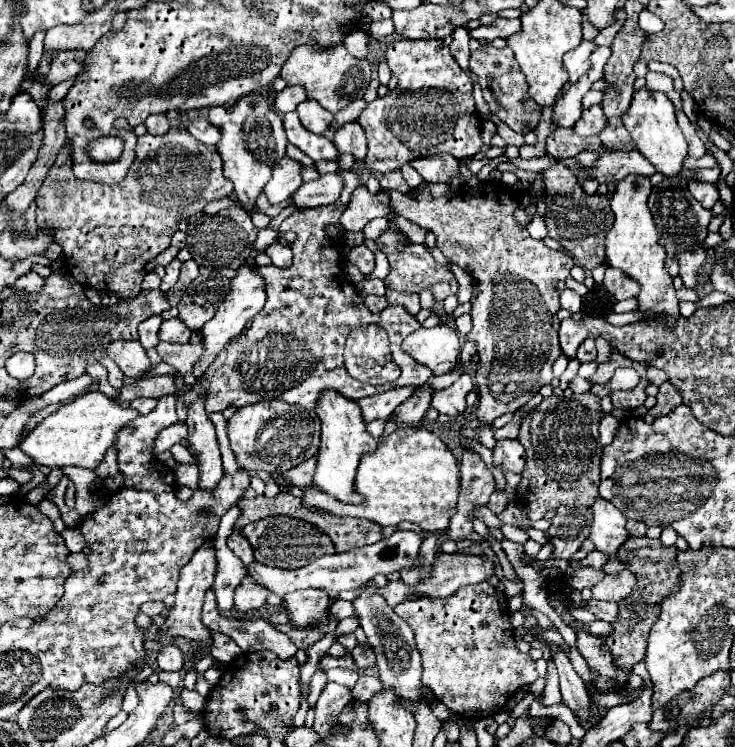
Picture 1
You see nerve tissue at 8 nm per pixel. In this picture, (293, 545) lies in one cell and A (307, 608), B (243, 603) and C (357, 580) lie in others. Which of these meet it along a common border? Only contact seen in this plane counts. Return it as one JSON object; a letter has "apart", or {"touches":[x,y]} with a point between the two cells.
{"A":"apart","B":"apart","C":{"touches":[293,568]}}

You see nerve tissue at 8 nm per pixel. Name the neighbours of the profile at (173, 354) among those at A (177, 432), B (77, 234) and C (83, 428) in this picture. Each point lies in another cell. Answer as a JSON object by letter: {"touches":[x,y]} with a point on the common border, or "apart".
{"A":"apart","B":"apart","C":"apart"}

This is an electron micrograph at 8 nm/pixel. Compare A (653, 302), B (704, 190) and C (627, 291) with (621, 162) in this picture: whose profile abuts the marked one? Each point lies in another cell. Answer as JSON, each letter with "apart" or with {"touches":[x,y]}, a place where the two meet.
{"A":{"touches":[632,173]},"B":"apart","C":"apart"}

